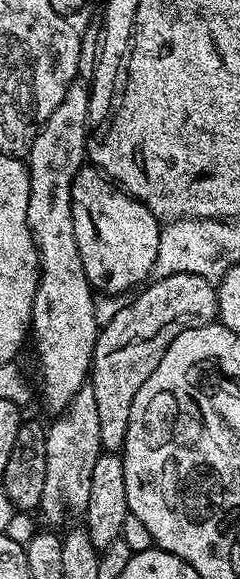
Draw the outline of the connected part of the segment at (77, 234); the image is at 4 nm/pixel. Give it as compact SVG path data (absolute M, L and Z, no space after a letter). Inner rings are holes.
M85 166L72 180L72 213L74 238L78 242L78 254L82 254L82 270L97 293L124 294L127 288L135 289L149 279L158 254L162 224L142 202L117 188L99 168Z

